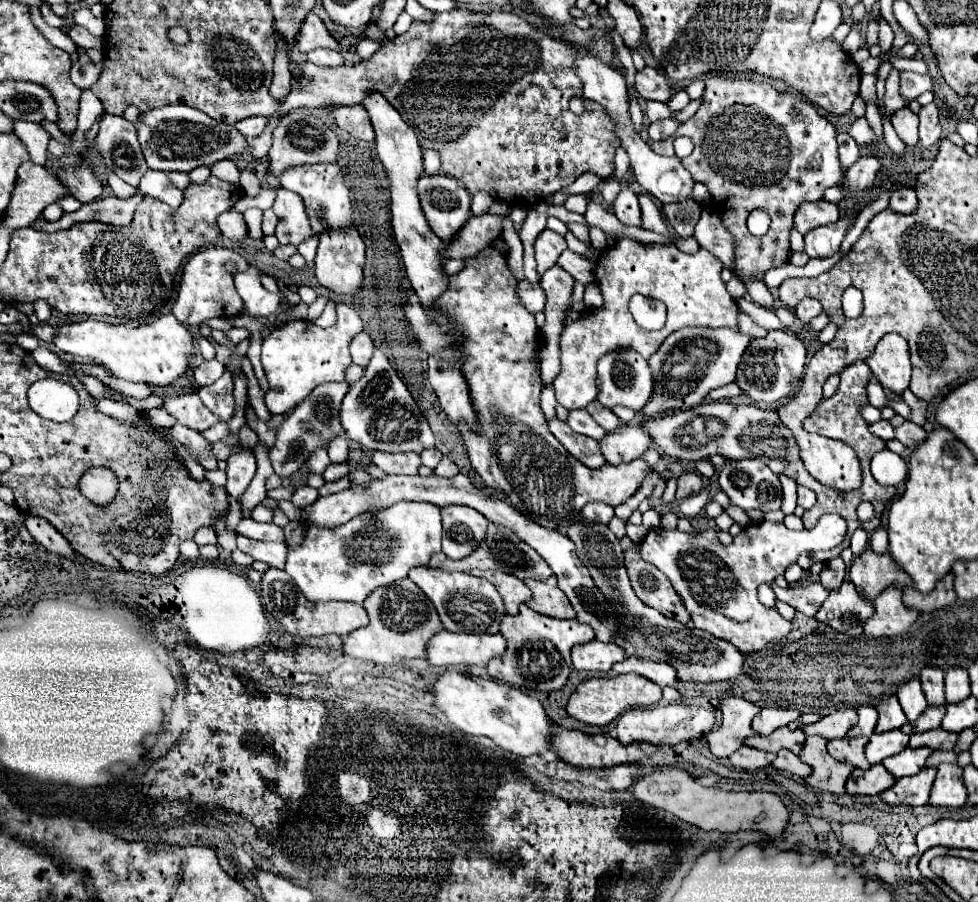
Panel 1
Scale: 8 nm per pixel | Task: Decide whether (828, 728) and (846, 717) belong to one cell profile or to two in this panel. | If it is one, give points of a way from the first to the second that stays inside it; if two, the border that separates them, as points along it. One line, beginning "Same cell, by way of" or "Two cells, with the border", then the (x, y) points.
Same cell, by way of (837, 728)

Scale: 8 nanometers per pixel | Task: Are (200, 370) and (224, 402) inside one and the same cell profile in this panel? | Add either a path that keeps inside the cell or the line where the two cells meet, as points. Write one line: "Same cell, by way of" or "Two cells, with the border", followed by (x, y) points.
Two cells, with the border (201, 388), (215, 383), (217, 379), (220, 379), (223, 376), (223, 373), (225, 373), (226, 370)

